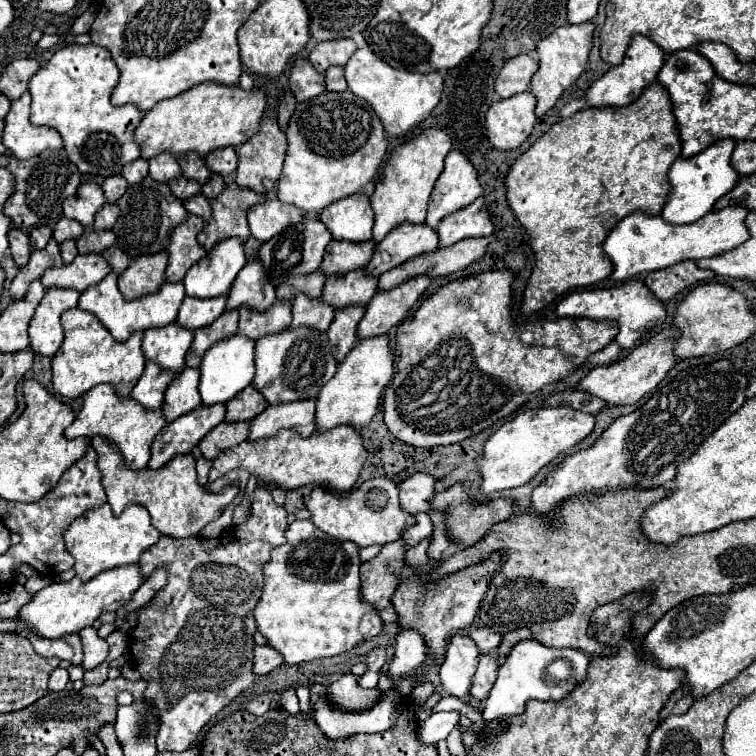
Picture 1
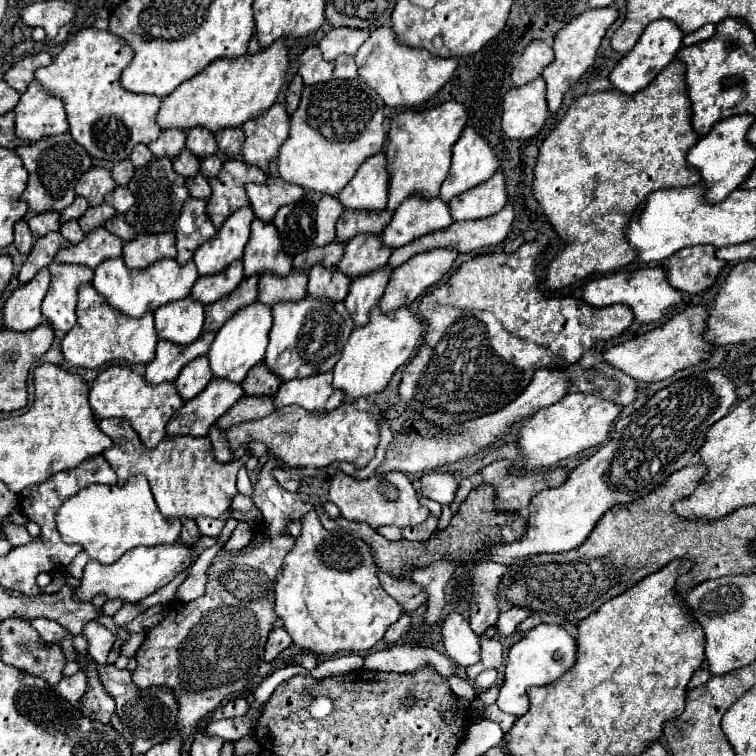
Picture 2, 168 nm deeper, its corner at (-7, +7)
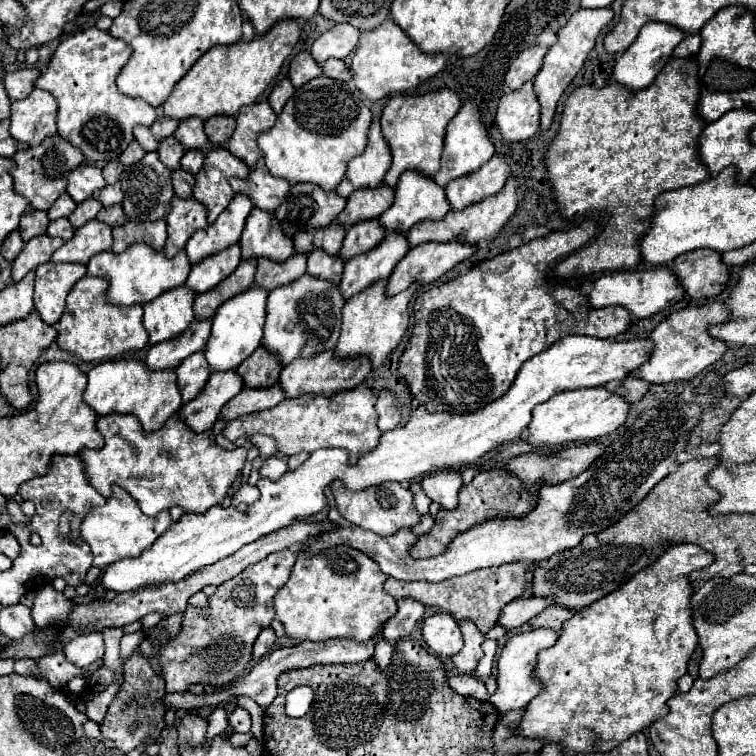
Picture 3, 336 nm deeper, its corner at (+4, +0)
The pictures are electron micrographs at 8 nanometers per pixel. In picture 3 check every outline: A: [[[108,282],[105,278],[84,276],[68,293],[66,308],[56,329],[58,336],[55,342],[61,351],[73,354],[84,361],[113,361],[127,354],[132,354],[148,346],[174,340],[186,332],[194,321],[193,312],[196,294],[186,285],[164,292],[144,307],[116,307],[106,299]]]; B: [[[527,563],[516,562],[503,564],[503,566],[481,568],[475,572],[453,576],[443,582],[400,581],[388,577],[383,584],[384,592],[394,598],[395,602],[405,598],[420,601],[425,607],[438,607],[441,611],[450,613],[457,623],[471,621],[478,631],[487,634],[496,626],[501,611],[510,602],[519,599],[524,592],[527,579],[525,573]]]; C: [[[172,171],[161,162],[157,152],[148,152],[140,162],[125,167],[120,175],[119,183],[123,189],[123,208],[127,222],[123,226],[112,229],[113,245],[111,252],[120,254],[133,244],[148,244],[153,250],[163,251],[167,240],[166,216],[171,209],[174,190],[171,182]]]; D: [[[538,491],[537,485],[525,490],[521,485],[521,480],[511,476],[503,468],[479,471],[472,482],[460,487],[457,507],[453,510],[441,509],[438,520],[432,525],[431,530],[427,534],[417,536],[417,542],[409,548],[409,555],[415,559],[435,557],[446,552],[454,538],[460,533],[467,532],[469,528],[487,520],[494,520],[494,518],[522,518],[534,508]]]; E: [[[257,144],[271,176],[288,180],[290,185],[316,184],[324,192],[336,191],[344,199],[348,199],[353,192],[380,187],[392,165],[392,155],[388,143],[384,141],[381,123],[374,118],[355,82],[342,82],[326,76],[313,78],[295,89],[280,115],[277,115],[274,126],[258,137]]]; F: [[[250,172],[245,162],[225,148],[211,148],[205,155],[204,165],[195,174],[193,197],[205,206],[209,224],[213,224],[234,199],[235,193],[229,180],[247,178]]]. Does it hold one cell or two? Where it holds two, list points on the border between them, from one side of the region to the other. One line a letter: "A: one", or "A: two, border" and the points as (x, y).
A: two, border (143, 307), (142, 324), (148, 335), (147, 343), (149, 345)
B: one
C: two, border (164, 219), (155, 221), (127, 221)
D: one
E: two, border (375, 119), (368, 128), (365, 148), (347, 164), (343, 178), (335, 190)
F: one

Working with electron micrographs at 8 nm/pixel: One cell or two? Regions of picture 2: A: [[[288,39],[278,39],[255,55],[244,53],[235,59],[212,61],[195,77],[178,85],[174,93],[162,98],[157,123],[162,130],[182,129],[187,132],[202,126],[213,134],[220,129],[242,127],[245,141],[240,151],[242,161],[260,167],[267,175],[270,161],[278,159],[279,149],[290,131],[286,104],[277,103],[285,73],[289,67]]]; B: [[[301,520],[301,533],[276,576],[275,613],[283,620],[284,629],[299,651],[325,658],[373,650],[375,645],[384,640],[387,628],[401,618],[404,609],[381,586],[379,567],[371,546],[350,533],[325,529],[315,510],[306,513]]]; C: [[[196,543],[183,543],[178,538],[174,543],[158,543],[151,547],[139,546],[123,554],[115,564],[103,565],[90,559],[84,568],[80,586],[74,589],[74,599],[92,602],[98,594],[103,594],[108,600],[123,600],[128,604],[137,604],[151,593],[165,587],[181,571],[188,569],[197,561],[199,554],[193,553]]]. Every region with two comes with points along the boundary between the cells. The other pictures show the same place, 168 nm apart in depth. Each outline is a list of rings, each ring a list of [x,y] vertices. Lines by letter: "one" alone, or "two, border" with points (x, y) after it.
A: two, border (275, 103), (249, 118), (242, 126)
B: one
C: one

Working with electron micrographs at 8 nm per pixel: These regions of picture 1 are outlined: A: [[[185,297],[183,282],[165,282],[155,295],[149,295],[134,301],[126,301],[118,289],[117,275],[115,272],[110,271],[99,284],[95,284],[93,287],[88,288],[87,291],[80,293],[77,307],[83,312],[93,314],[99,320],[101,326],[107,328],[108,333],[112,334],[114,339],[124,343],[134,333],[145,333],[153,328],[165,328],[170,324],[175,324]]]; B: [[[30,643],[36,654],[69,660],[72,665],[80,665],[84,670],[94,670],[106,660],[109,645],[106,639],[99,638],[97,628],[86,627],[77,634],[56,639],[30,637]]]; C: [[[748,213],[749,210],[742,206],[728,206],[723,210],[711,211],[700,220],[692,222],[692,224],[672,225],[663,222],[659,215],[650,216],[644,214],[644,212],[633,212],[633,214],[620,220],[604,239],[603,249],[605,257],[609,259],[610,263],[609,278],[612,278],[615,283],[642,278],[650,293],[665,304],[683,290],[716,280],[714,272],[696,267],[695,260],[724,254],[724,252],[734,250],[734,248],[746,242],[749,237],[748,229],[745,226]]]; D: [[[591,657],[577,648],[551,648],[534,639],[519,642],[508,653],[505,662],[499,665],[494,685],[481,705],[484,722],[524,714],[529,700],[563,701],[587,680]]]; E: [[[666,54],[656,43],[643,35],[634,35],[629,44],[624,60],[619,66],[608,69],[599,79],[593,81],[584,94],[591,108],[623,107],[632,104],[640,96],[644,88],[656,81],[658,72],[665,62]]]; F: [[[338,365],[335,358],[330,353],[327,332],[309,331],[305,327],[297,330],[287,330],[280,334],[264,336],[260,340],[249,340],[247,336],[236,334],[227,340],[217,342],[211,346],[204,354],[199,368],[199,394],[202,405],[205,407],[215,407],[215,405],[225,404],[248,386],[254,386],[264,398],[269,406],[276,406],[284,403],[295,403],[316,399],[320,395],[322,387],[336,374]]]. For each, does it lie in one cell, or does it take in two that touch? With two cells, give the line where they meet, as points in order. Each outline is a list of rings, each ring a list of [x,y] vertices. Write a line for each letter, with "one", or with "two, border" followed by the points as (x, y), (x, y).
A: one
B: two, border (77, 633), (82, 649), (81, 663)
C: two, border (694, 261), (684, 259), (659, 270), (649, 271), (641, 277)
D: one
E: one
F: two, border (255, 341), (254, 372), (251, 384)

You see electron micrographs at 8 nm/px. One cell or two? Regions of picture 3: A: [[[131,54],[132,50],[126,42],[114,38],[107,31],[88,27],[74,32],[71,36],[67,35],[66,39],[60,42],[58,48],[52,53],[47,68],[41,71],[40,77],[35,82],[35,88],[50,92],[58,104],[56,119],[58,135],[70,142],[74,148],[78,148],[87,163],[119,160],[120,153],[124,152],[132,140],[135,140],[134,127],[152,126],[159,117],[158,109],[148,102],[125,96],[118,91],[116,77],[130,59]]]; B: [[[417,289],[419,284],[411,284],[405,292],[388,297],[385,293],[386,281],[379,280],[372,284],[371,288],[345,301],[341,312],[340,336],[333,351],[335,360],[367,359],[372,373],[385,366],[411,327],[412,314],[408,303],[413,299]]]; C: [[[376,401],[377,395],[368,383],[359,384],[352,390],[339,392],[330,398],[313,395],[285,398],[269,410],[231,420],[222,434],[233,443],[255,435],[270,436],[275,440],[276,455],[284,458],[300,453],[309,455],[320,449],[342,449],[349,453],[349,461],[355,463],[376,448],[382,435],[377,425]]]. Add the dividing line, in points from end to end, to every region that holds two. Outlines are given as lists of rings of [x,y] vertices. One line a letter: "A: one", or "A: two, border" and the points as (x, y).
A: one
B: one
C: one

